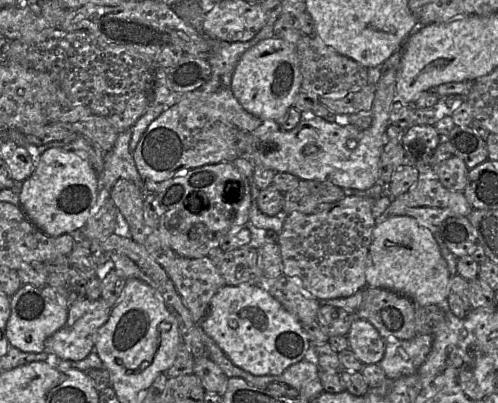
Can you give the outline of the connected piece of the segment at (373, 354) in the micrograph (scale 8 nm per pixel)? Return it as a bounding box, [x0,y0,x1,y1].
[346,318,385,365]

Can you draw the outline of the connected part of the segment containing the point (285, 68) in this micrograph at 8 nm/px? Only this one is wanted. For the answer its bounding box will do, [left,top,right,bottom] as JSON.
[230,38,302,125]

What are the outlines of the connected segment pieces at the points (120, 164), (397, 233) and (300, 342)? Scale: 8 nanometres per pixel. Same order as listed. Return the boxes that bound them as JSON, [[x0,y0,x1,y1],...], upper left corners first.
[[96,129,143,208],[365,216,450,306],[200,286,311,376]]

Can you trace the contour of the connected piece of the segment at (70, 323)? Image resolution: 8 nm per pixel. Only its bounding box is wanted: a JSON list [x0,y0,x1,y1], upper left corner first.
[45,298,111,361]

